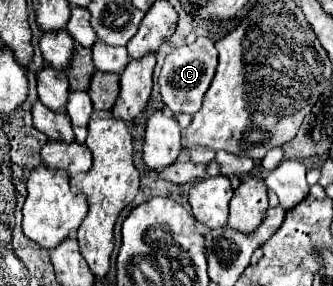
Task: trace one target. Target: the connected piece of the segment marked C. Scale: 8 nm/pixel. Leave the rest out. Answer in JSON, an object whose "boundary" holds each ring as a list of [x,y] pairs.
{"boundary":[[[198,36],[196,42],[190,46],[174,48],[166,56],[162,72],[160,72],[160,92],[162,92],[164,104],[174,114],[178,114],[178,112],[196,114],[202,108],[202,98],[204,98],[206,90],[210,88],[210,82],[216,72],[216,64],[218,64],[218,52],[214,48],[214,40],[210,40],[206,36]]]}

